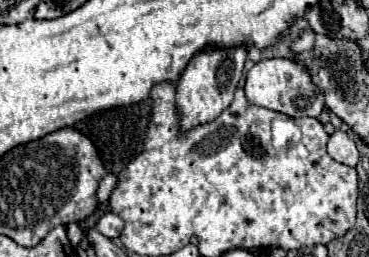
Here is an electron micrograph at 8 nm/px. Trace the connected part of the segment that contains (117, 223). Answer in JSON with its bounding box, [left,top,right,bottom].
[95,212,125,240]

